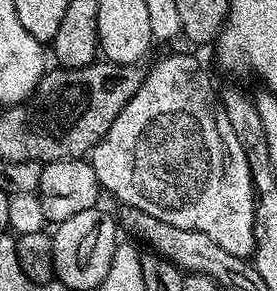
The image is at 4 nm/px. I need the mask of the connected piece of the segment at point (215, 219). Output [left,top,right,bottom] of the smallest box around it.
[91,54,257,259]

